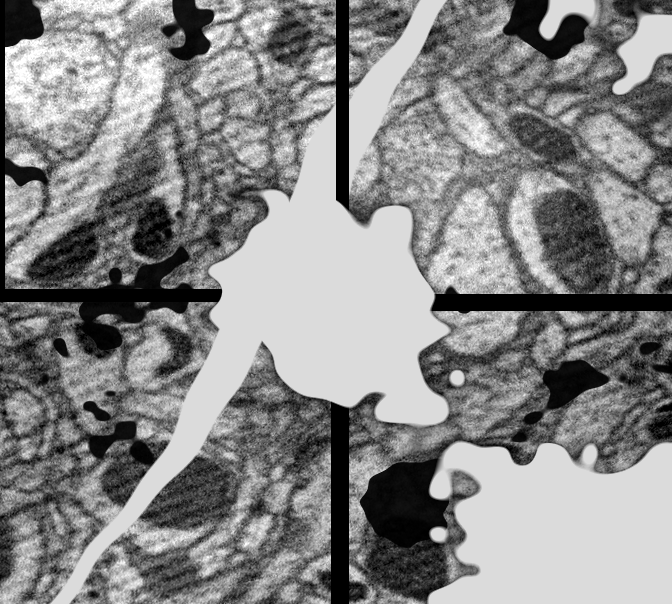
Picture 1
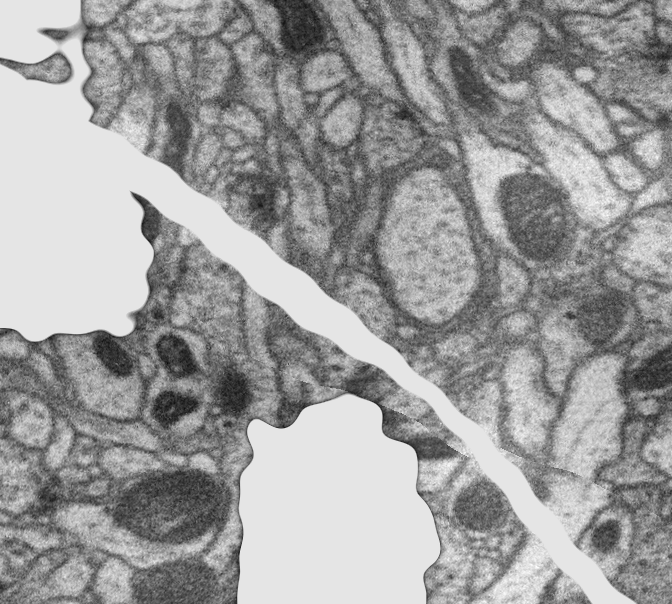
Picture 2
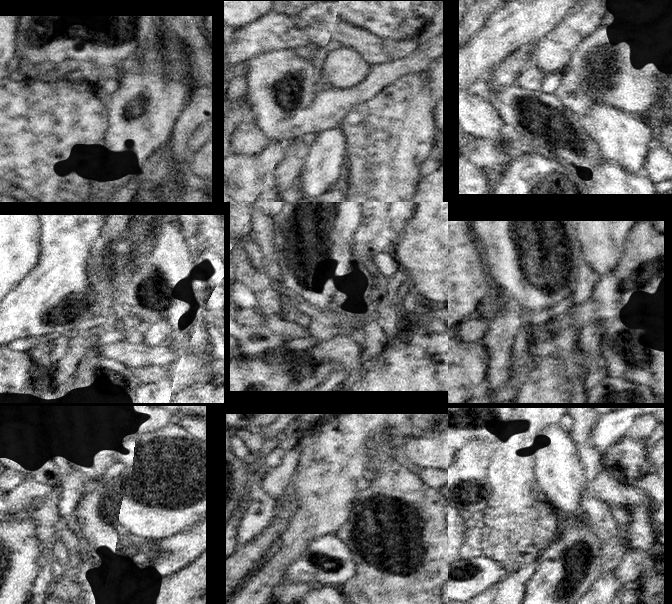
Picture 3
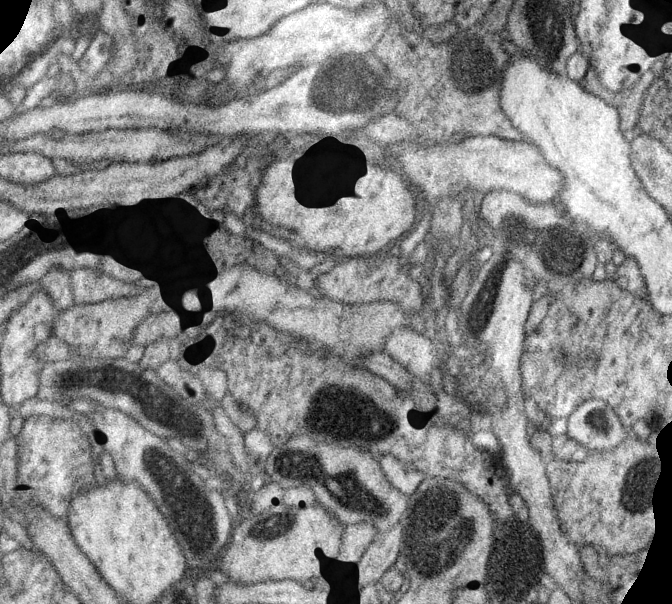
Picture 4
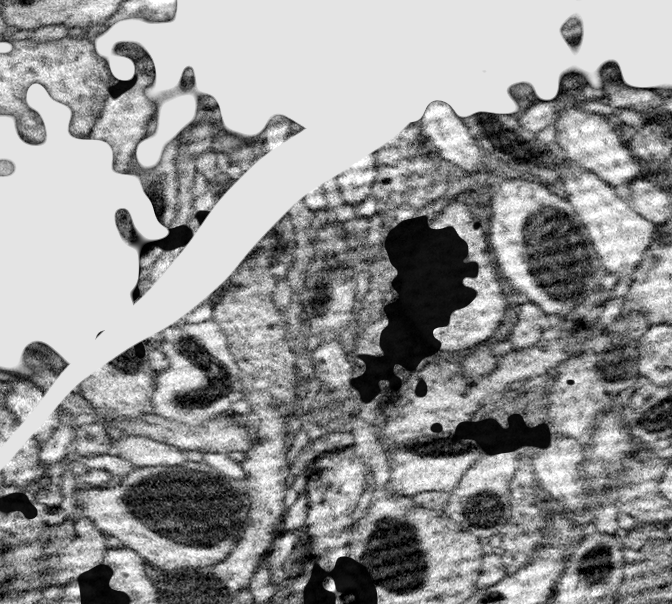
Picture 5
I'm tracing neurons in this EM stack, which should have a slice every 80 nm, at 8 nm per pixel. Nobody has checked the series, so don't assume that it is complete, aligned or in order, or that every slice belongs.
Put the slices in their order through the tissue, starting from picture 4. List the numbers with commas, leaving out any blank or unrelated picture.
4, 2, 5, 1, 3

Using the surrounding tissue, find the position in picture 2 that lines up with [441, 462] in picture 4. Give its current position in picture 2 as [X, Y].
[234, 481]

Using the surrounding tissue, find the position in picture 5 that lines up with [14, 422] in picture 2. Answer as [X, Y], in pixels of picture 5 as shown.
[4, 400]

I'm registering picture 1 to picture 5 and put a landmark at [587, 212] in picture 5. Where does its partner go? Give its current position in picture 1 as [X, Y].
[596, 194]

